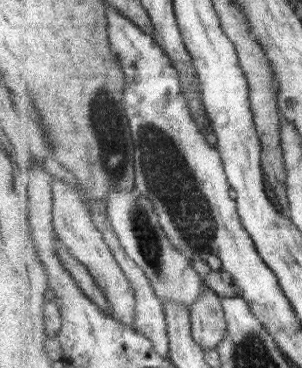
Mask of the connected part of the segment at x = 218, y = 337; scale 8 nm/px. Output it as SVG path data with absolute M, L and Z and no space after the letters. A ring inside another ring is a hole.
M209 284L191 307L193 332L204 349L216 349L227 338L229 321L224 298Z

